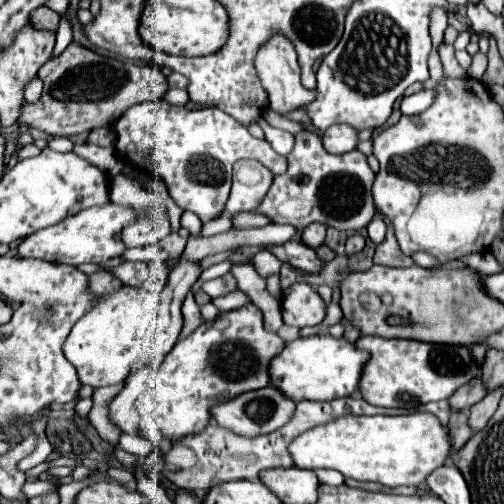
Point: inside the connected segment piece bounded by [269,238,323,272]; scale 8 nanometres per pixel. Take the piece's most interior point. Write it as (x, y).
(295, 252)

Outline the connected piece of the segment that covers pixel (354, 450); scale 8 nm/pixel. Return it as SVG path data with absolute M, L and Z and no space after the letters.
M417 412L409 416L343 416L341 420L333 420L333 424L323 424L301 434L289 446L289 452L297 468L307 468L307 470L331 468L341 472L345 478L361 482L379 482L387 488L419 486L427 480L427 476L435 468L445 466L451 454L451 436L447 426L443 426L437 420L437 416L429 412Z

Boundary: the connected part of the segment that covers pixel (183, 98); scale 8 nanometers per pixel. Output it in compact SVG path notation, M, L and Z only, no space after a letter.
M171 88L167 92L165 100L169 100L171 104L187 104L189 102L189 92L187 90L179 90L179 88Z

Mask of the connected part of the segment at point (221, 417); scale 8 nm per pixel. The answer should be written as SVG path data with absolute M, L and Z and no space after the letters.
M267 386L261 390L253 390L253 392L243 392L227 402L211 406L211 418L217 424L221 424L223 428L229 428L233 432L241 432L245 436L257 436L257 434L273 432L275 428L281 428L281 424L289 422L293 408L295 408L293 400L281 396L281 392L277 392L277 388Z

